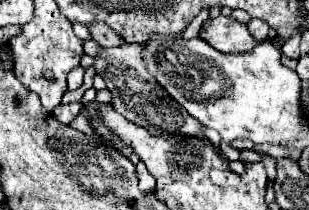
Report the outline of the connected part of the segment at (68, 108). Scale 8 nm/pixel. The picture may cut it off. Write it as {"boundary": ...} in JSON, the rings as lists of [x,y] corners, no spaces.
{"boundary":[[[79,102],[59,104],[59,106],[53,110],[53,116],[55,116],[59,122],[63,122],[63,124],[70,124],[73,118],[77,116],[79,110],[81,110],[81,104]]]}

